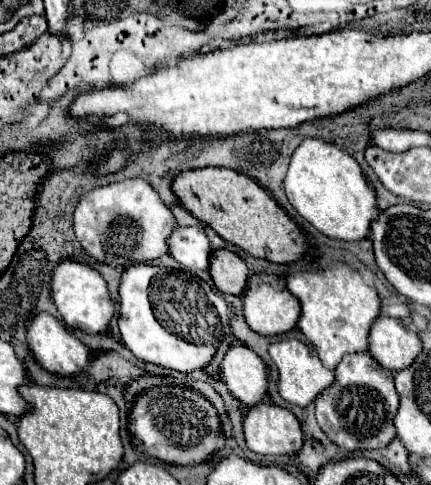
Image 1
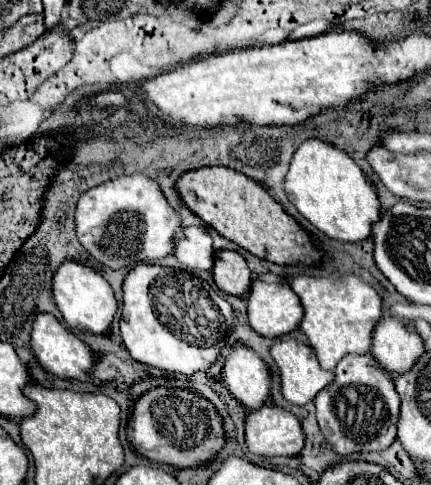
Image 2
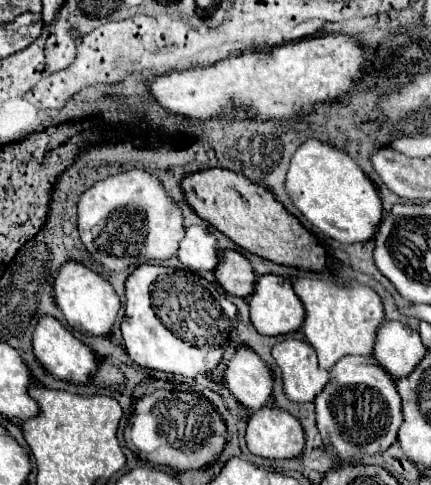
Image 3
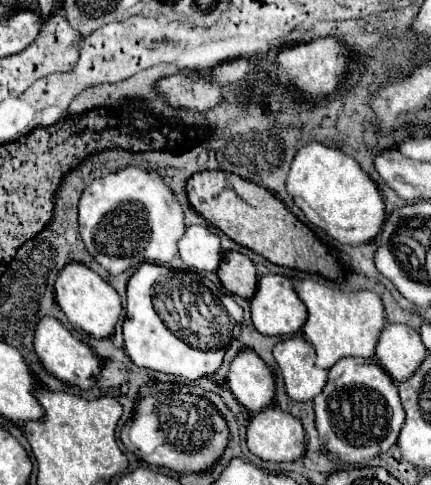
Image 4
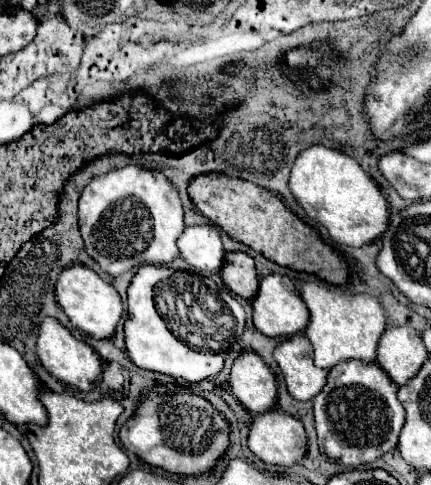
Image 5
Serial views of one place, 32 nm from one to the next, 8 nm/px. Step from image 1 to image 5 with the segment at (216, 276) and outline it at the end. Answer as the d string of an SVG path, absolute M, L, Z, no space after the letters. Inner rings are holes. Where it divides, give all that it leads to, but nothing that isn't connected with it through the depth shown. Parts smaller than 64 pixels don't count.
M228 252L222 264L222 280L226 288L246 300L252 300L258 292L258 274L254 260L244 252Z

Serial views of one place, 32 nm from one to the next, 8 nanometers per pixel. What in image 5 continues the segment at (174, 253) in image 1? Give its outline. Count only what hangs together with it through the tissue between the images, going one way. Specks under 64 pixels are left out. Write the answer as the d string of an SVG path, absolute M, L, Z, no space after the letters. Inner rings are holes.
M190 226L178 240L180 256L200 272L218 272L224 262L224 248L216 226Z

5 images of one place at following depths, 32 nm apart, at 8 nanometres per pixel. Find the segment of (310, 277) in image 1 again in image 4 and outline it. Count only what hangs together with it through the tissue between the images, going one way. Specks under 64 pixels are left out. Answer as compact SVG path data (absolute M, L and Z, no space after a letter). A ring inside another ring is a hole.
M300 280L300 284L296 284L294 290L304 302L304 306L308 308L308 320L302 332L316 350L318 368L330 370L340 358L346 356L362 356L362 358L374 356L378 334L386 324L384 306L376 292L370 290L344 292L334 288L330 282L326 284L326 282L310 282L310 280Z

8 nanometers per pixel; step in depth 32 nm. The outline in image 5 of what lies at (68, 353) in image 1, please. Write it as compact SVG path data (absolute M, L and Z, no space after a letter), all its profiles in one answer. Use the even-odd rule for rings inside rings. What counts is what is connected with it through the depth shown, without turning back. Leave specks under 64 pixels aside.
M46 318L40 324L40 332L38 332L38 340L36 340L36 352L38 358L42 362L42 366L60 382L68 384L68 386L76 386L78 390L92 390L96 386L96 382L102 376L102 360L98 358L98 354L84 342L76 340L68 328L64 328L58 320L54 318Z

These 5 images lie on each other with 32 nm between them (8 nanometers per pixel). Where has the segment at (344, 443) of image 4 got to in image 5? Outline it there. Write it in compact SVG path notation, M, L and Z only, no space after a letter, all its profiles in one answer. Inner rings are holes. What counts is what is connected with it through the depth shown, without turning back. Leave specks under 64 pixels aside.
M344 360L328 372L326 386L314 398L314 418L328 458L356 468L374 462L396 446L404 424L404 408L398 400L398 386L376 362Z

